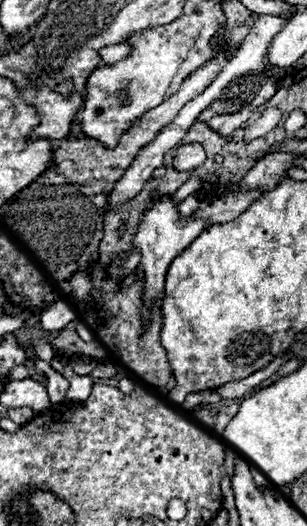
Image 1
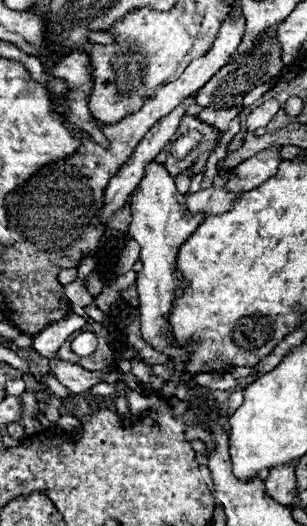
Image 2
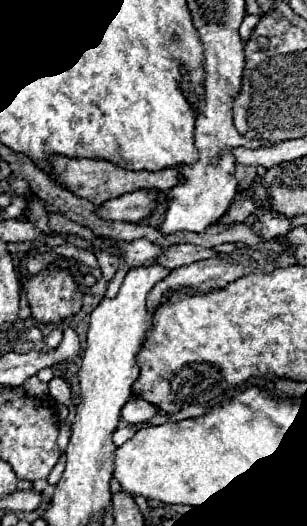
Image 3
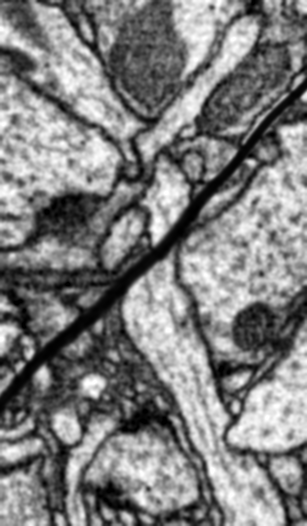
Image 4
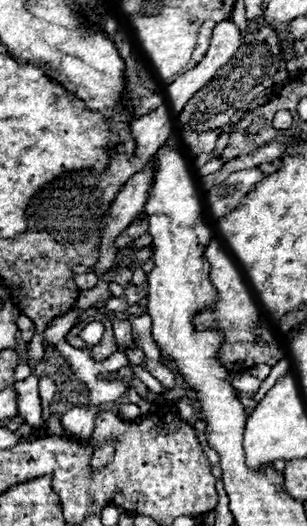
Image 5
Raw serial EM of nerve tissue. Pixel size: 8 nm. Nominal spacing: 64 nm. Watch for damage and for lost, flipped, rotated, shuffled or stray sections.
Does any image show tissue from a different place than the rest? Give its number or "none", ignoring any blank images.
none

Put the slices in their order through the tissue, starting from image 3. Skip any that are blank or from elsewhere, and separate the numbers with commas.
3, 4, 5, 2, 1

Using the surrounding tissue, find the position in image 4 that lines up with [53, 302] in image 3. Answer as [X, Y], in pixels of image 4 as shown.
[87, 345]

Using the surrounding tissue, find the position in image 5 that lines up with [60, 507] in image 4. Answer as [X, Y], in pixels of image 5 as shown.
[75, 510]

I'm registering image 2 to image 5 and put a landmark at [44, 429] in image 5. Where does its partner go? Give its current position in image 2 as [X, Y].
[41, 439]

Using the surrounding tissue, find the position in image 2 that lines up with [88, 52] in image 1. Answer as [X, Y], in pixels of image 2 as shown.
[93, 37]

